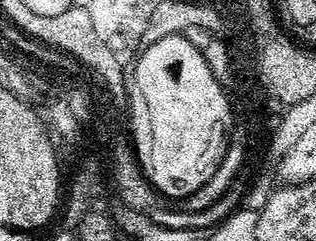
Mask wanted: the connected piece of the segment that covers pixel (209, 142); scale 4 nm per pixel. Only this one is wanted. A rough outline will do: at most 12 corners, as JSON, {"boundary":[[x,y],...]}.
{"boundary":[[189,42],[143,47],[163,197],[203,184],[226,100]]}

